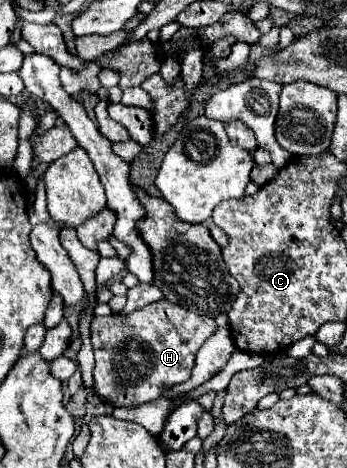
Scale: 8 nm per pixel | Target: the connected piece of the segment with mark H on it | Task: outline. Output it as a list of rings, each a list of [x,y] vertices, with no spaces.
[[[165,299],[129,315],[93,317],[91,341],[95,351],[93,389],[111,407],[139,407],[161,399],[171,387],[185,383],[195,365],[195,353],[215,331],[215,319],[187,311]]]

